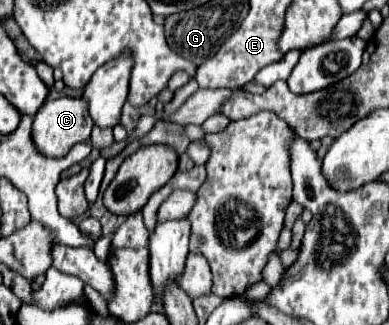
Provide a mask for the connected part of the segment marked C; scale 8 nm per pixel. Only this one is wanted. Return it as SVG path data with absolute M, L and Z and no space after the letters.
M58 97L54 101L46 101L42 109L34 117L34 131L32 137L36 141L36 147L46 157L64 157L72 145L84 143L90 139L92 131L92 117L88 113L88 101L82 97Z

